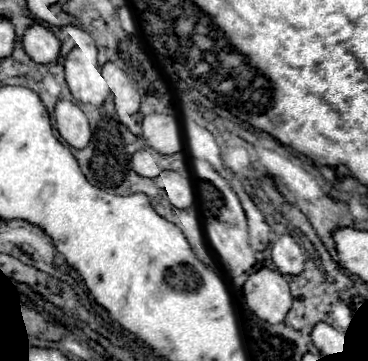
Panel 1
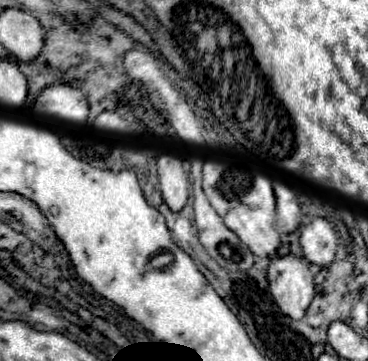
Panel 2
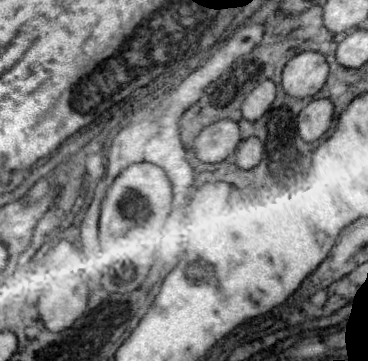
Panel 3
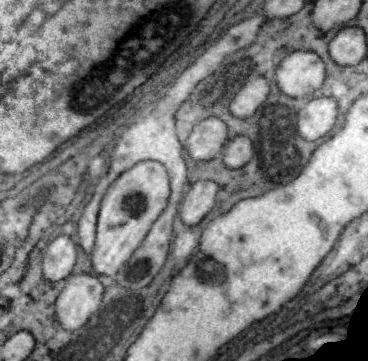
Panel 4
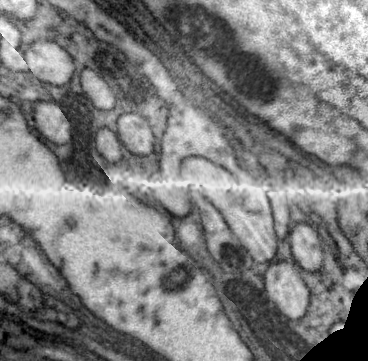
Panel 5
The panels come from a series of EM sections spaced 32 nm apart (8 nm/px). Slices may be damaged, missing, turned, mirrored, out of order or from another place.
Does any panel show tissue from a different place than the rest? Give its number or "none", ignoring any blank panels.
none

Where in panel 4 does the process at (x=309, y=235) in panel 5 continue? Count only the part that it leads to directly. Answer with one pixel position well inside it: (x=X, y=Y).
(x=58, y=264)

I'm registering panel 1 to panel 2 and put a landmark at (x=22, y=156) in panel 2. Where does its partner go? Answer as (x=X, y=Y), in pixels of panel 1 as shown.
(x=41, y=174)

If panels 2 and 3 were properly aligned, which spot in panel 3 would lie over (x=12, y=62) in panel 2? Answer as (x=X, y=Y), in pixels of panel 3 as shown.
(x=351, y=33)

